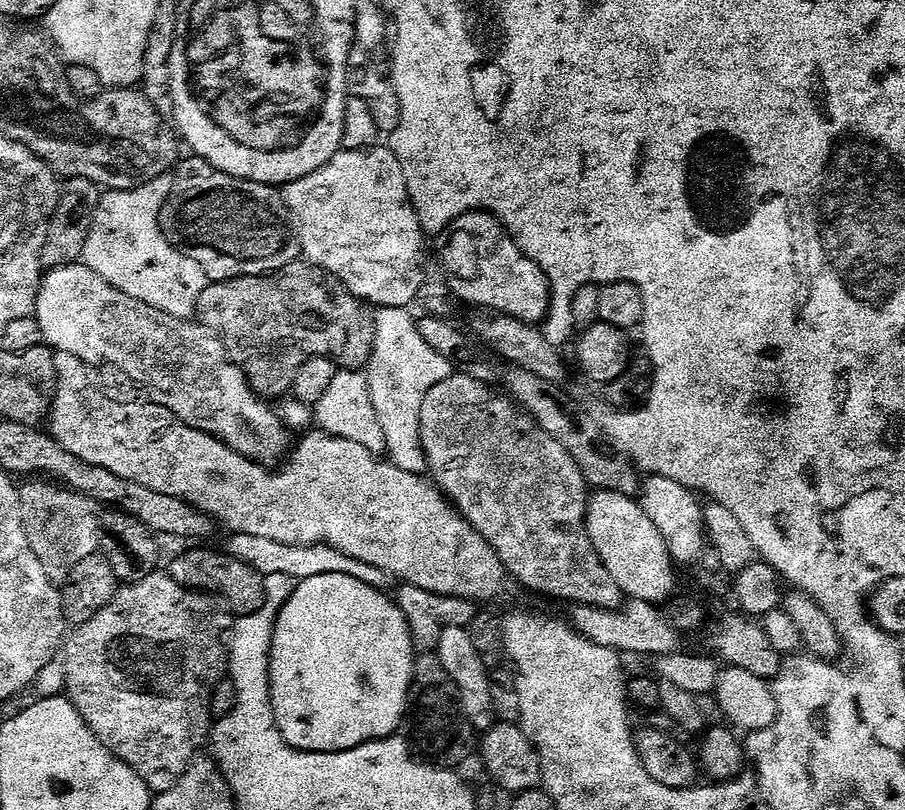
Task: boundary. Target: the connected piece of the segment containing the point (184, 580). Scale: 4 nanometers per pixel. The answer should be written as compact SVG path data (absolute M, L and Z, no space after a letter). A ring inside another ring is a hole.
M192 546L180 552L166 568L167 575L172 577L183 588L191 592L202 592L213 598L219 598L226 605L227 611L235 614L247 614L258 610L264 601L264 577L254 566L246 566L246 562L238 562L227 550L215 552L212 546ZM221 596L221 597L220 597ZM224 600L225 601L224 601ZM232 611L232 612L231 612Z

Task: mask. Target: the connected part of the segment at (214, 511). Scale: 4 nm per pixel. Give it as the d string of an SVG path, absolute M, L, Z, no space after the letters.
M56 352L55 357L56 399L52 402L50 413L50 425L52 424L50 434L66 450L70 450L70 454L74 454L74 458L82 458L82 462L90 462L90 466L102 466L106 470L110 470L110 474L118 474L118 478L126 478L130 482L138 482L138 486L146 486L146 490L154 490L158 494L170 494L182 498L187 504L195 506L199 512L205 512L207 516L211 516L217 525L225 524L229 528L227 530L229 533L254 534L257 538L271 538L273 542L282 542L291 548L310 548L314 544L325 544L328 548L338 550L344 556L349 556L358 562L370 565L372 568L382 570L389 577L397 576L397 581L421 587L422 590L430 591L431 594L454 596L473 602L481 602L480 600L492 600L495 596L502 595L504 583L509 583L510 577L504 570L504 564L498 558L496 551L490 546L490 542L486 542L486 538L482 538L482 534L478 534L478 530L474 530L471 522L464 519L456 511L452 501L436 487L431 479L425 478L423 475L400 470L398 466L392 465L387 458L381 458L377 453L371 452L370 449L358 442L350 442L346 438L331 436L329 432L312 430L301 435L304 437L301 438L296 453L294 453L294 448L291 453L291 456L293 455L292 461L285 468L277 467L275 470L269 470L265 465L256 464L252 460L246 459L245 456L238 454L230 446L226 446L222 441L217 440L216 437L197 428L186 426L174 414L170 414L170 410L153 404L147 399L127 400L124 396L108 396L108 380L100 373L103 371L99 367L78 359L74 354Z

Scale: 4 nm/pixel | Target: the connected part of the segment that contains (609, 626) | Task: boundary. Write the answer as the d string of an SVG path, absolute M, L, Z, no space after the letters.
M629 599L619 608L595 608L585 604L575 605L571 609L570 623L587 640L598 642L600 646L627 654L637 652L640 656L659 658L666 653L675 652L681 647L681 633L668 621L667 615L657 605L645 600Z

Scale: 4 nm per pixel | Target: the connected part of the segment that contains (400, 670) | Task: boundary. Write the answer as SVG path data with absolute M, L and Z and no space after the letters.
M346 574L310 576L301 579L293 587L292 595L281 606L272 631L272 655L268 657L268 673L272 683L272 713L282 738L292 748L303 752L341 752L371 740L384 740L387 736L395 736L401 731L408 710L408 691L412 685L414 645L407 618L403 616L395 599L389 594L387 596L386 593L379 592L376 588L379 587L375 583L359 580Z

